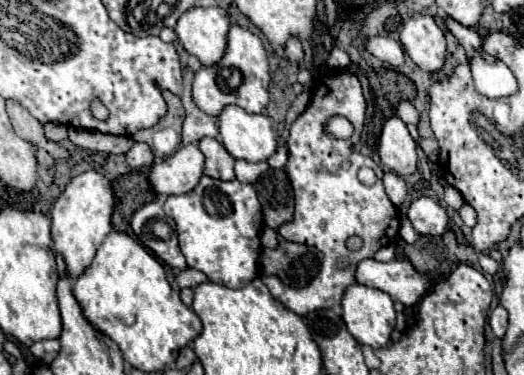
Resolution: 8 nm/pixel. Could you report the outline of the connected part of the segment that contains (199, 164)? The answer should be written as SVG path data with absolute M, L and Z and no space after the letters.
M196 144L182 146L166 160L152 166L148 182L156 196L172 196L172 194L186 194L190 192L204 168L204 154Z

